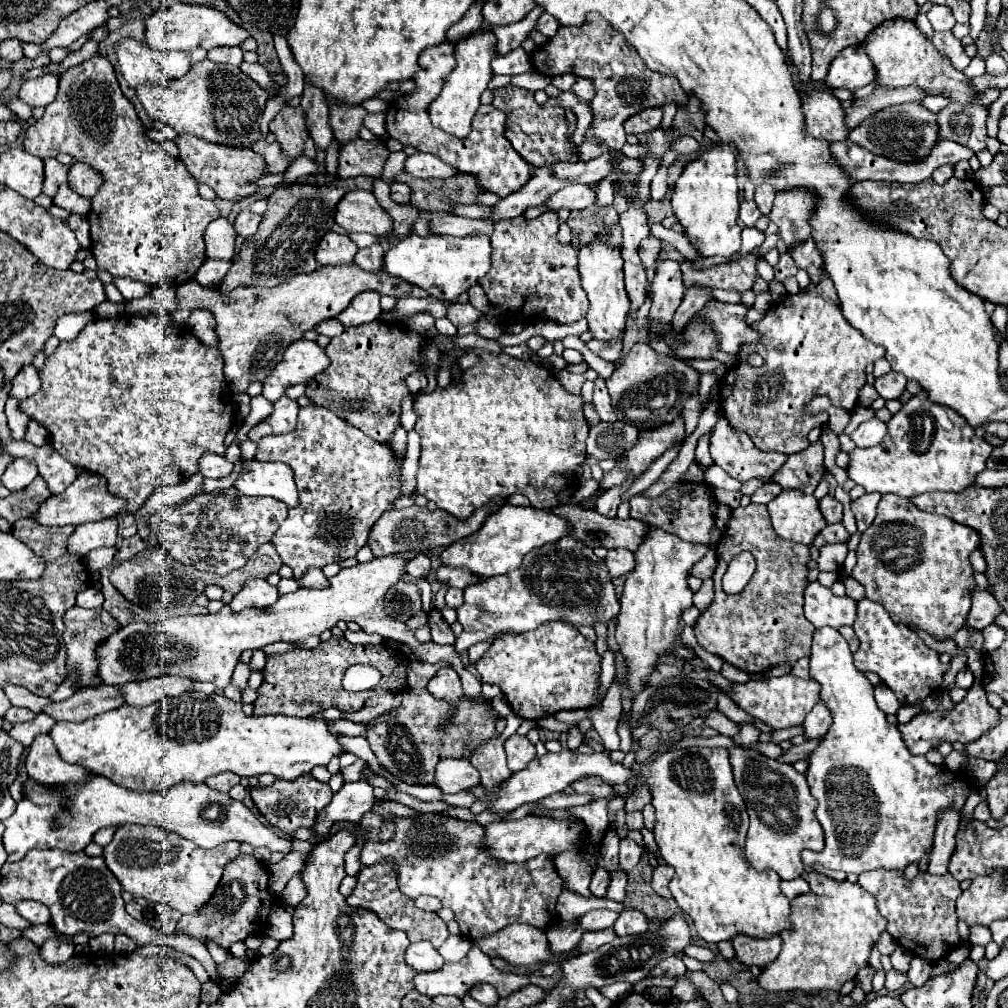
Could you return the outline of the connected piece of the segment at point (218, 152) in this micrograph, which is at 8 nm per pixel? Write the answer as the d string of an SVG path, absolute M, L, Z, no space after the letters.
M177 135L175 143L179 147L179 159L187 165L189 173L199 183L209 185L217 197L237 201L257 191L251 183L265 173L265 161L253 149L227 149L225 145L211 145L195 135Z

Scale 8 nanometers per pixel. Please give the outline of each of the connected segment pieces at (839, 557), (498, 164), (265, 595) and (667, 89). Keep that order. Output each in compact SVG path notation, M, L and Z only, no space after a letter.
M847 541L839 545L821 547L821 555L817 559L819 571L841 571L845 555L847 555Z
M445 41L443 45L437 45L435 49L425 49L421 53L421 57L419 57L421 71L415 75L417 89L413 93L397 97L389 103L387 113L385 113L387 133L389 133L389 137L397 139L405 147L411 145L417 151L433 153L447 165L451 165L463 173L477 175L479 183L487 191L491 191L499 197L507 197L511 191L521 189L531 179L531 165L527 165L527 161L523 161L523 157L519 157L519 153L515 153L515 149L511 149L511 143L505 137L507 115L501 109L497 109L493 105L481 105L475 115L473 129L471 129L469 137L465 137L465 139L457 139L431 125L429 103L433 103L439 97L439 91L441 91L447 75L455 67L453 47L455 45Z
M251 579L251 581L245 581L243 589L233 597L229 607L233 611L241 611L247 607L263 609L263 607L275 605L277 599L279 599L277 587L271 587L265 579Z
M593 13L581 27L559 27L557 35L549 39L543 47L539 47L533 57L533 67L539 73L549 77L561 73L575 73L579 77L591 77L595 81L595 99L593 99L593 133L599 141L607 143L611 149L621 149L625 143L623 121L641 109L665 105L667 101L677 101L683 105L687 101L687 93L671 75L661 75L649 71L643 65L643 59L625 43L625 37L611 29L603 17Z

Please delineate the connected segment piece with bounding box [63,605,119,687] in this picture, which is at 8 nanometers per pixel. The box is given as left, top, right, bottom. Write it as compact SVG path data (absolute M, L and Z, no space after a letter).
M71 607L65 611L65 631L63 631L63 641L67 649L67 669L69 671L79 671L81 673L81 687L87 687L95 679L95 645L115 633L119 629L119 623L105 611L105 609L83 609L83 607Z

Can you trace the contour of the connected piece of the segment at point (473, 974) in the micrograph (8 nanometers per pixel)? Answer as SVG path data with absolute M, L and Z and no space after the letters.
M477 945L471 947L465 959L459 963L445 963L443 969L431 971L431 973L417 973L415 975L415 989L419 993L425 993L427 997L437 997L437 995L455 995L455 997L465 997L471 993L471 989L479 983L489 983L497 989L497 995L501 999L509 997L511 993L523 989L529 985L529 975L515 975L515 973L503 973L491 965L489 955L485 955Z

